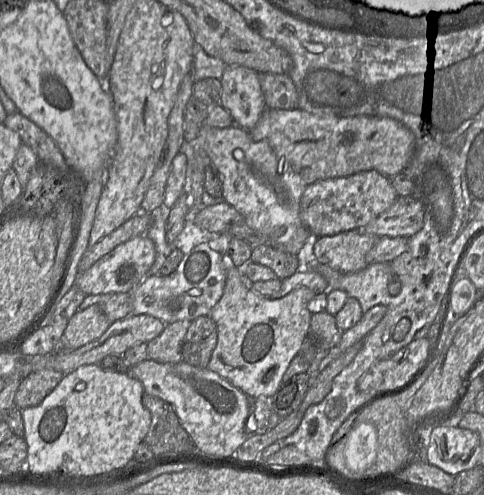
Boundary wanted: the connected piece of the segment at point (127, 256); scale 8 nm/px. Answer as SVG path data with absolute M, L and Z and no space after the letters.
M140 235L118 245L103 256L84 273L78 273L73 286L86 295L106 293L131 293L148 277L155 260L154 242L146 235Z

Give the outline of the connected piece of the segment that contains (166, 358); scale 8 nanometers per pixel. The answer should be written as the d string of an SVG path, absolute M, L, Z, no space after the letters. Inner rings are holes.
M182 320L166 324L158 337L147 343L148 359L169 364L181 362L183 360L182 344L190 322Z

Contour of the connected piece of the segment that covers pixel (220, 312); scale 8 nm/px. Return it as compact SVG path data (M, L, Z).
M226 260L225 268L224 293L210 312L217 326L218 338L208 369L228 380L248 397L272 397L282 383L291 360L308 337L312 313L307 305L318 293L300 287L280 299L260 296L252 291L242 269Z

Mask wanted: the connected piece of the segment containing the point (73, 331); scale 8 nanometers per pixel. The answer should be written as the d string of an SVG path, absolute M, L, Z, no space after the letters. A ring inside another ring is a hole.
M90 305L68 320L61 340L70 349L78 349L100 338L113 322L100 305Z

